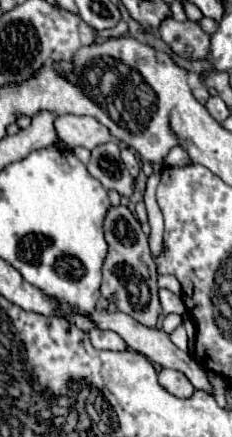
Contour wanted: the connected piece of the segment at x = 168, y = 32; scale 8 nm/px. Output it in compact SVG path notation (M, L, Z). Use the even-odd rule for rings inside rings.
M166 19L166 23L162 23L162 31L158 31L158 33L176 55L186 55L184 47L190 45L192 59L210 61L210 57L212 57L210 55L210 35L204 33L204 29L198 23L192 23L192 21L178 23L174 19Z

